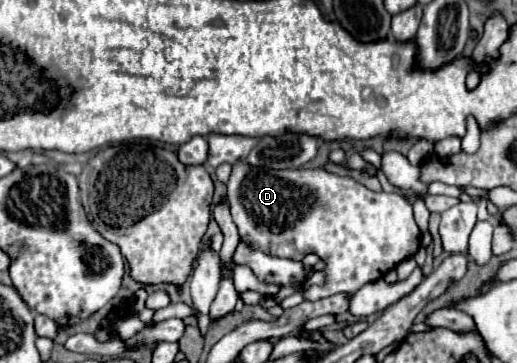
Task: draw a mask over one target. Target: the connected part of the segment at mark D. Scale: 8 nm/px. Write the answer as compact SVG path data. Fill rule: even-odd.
M237 162L233 164L233 172L231 172L231 178L229 178L229 184L227 184L227 198L229 198L229 208L231 208L231 214L233 214L233 222L239 230L239 238L245 238L245 242L249 242L249 246L257 246L257 250L265 250L265 254L273 254L277 258L293 258L295 262L301 262L307 254L317 254L319 260L325 262L325 282L321 286L313 284L309 286L307 290L303 290L303 298L305 300L321 300L321 298L329 298L333 294L347 294L347 296L353 296L361 286L369 284L369 282L375 282L379 278L383 278L389 270L393 270L399 262L415 256L415 252L419 250L419 240L421 240L421 232L415 224L415 218L413 218L413 208L409 202L405 202L399 194L395 192L373 192L369 190L367 186L363 186L361 182L357 182L355 178L351 176L339 176L339 174L333 174L333 172L327 172L325 168L301 168L301 170L265 170L265 168L253 168L249 166L247 162Z

